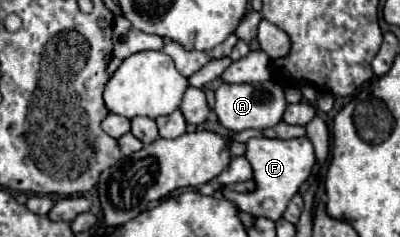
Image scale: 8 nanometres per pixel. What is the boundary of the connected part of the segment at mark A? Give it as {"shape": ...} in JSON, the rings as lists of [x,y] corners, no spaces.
{"shape":[[[261,82],[261,84],[221,84],[215,90],[215,114],[219,118],[219,122],[231,130],[231,132],[241,132],[247,128],[253,130],[265,130],[265,128],[273,128],[275,124],[281,122],[281,116],[287,108],[285,102],[285,92],[281,88],[281,84],[277,82]]]}

